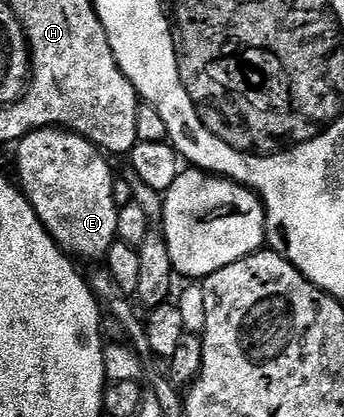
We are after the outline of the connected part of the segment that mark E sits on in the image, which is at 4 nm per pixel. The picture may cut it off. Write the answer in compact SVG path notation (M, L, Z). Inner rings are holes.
M59 127L33 129L16 144L16 149L19 187L39 215L45 229L52 234L53 240L66 251L73 249L87 259L102 260L118 240L120 213L120 206L115 203L114 197L116 176L107 161L109 159L92 141Z

